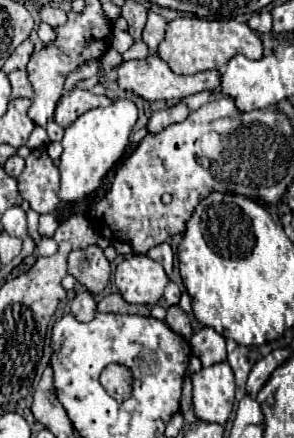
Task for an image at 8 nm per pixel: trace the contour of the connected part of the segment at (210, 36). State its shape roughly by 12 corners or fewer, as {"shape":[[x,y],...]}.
{"shape":[[178,17],[158,55],[180,75],[260,59],[260,37],[234,19]]}

